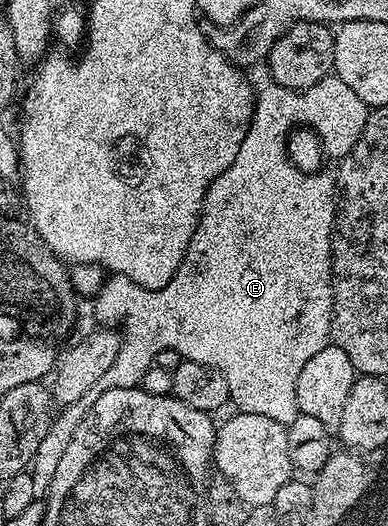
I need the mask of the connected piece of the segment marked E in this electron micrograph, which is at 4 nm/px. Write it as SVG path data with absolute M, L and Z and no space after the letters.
M329 75L314 87L306 87L302 90L287 89L275 83L268 83L268 86L261 93L259 90L255 94L252 106L252 122L246 131L246 139L242 139L242 147L238 147L238 156L234 159L234 163L230 163L230 167L226 167L226 171L222 171L222 175L218 175L218 179L214 179L214 183L208 185L204 206L200 212L198 223L195 225L194 237L190 239L190 247L184 249L184 258L174 275L174 279L170 279L170 283L166 283L166 287L161 289L142 289L129 277L112 275L105 280L103 288L97 291L94 300L91 302L91 305L93 304L92 309L96 312L96 317L100 320L98 322L101 326L116 326L122 330L118 355L114 359L113 366L102 375L98 383L93 385L91 392L84 394L82 399L78 399L76 403L70 403L61 408L55 414L50 431L46 431L46 439L42 439L42 444L39 445L30 466L30 472L34 479L34 491L37 495L47 494L50 483L54 479L54 471L58 468L62 454L66 452L66 443L70 443L70 435L74 435L74 427L78 427L78 423L82 423L86 411L90 411L90 407L94 407L96 399L111 389L137 388L141 384L143 376L146 375L146 371L155 366L158 351L166 351L167 349L178 351L180 358L185 361L204 364L206 367L216 368L220 371L226 377L226 383L229 384L231 404L236 404L235 408L239 412L266 415L266 419L274 419L274 423L282 423L286 427L290 423L294 423L294 419L300 416L299 401L295 397L295 389L299 382L302 367L318 351L322 351L324 347L330 344L332 335L332 224L336 218L336 178L327 171L304 173L301 169L294 168L291 159L288 158L288 135L297 127L314 129L320 144L324 146L325 154L329 158L343 159L352 150L354 143L358 143L358 139L366 127L369 112L370 106L362 103L362 99L358 99L358 95L354 95L354 91L350 91L350 87L346 87L346 83L342 83L342 79L335 75Z

